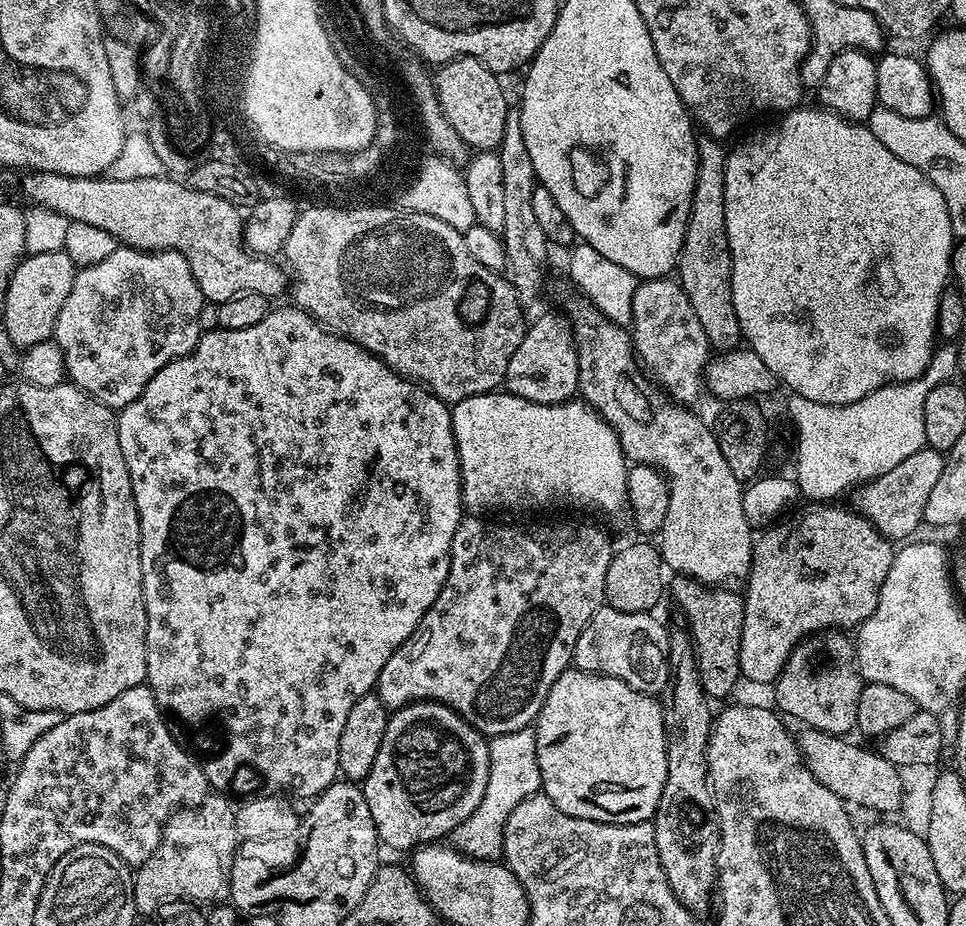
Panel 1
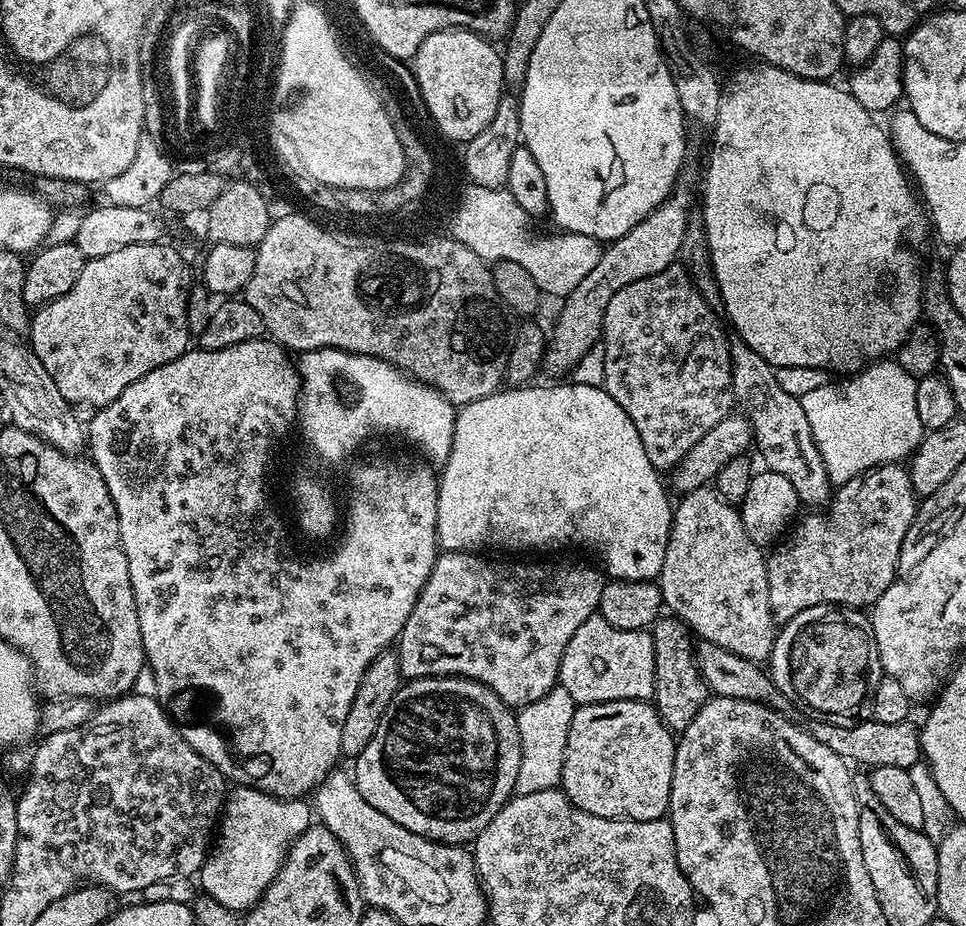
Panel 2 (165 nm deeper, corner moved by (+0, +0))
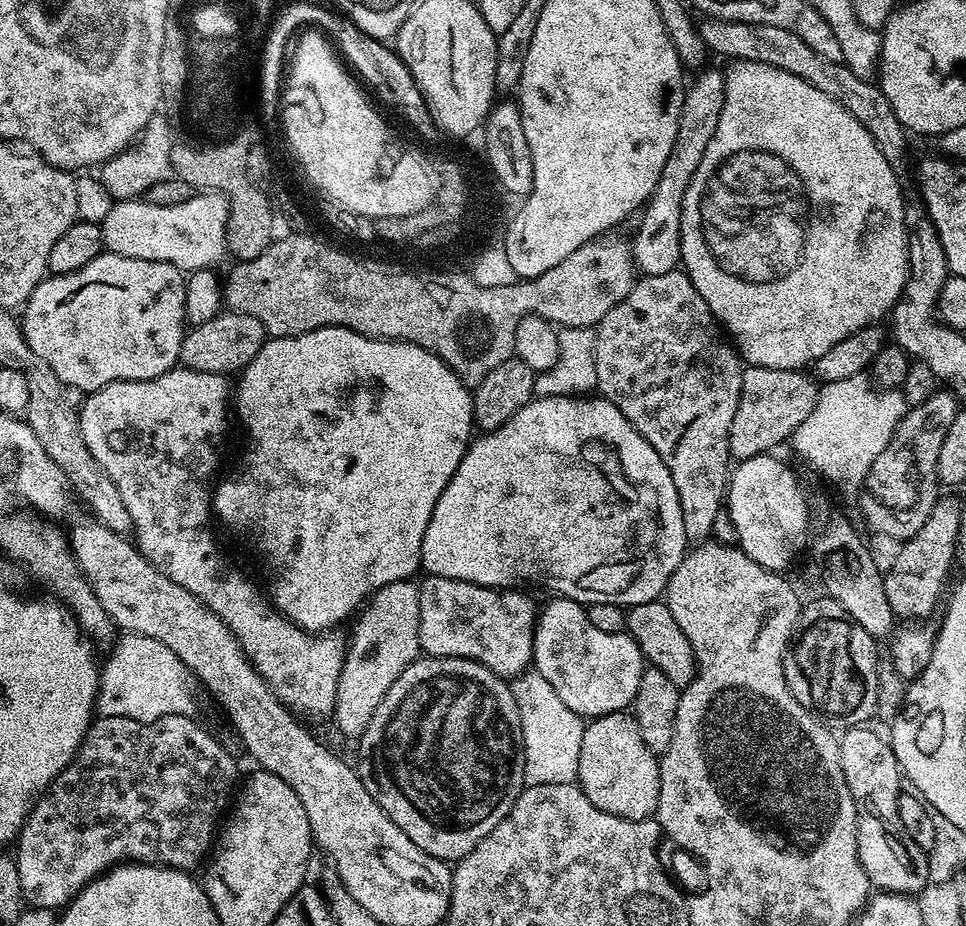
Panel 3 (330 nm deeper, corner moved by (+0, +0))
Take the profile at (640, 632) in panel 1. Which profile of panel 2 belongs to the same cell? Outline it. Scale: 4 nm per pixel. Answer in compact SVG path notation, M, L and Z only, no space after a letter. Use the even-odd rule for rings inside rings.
M600 615L586 618L578 630L574 630L574 638L566 642L566 650L560 663L559 687L565 688L576 705L597 704L598 702L614 702L615 700L651 701L654 694L654 642L648 630L618 630L606 622Z

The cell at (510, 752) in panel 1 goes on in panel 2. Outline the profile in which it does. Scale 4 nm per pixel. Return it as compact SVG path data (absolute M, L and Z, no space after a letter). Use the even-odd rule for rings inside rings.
M557 686L542 694L538 702L530 702L516 712L516 725L522 746L522 762L518 762L515 795L534 794L538 790L550 790L560 784L570 734L570 722L574 722L577 707L574 698L570 698L569 692Z

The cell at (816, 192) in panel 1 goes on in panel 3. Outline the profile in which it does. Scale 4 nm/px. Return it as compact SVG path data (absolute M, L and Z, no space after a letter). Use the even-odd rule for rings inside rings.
M734 60L727 66L729 68L726 68L726 106L722 106L722 118L718 118L718 130L714 130L714 138L710 138L710 146L706 146L706 154L702 158L702 163L698 165L698 170L694 170L694 178L690 178L690 186L686 186L686 198L682 202L682 234L680 235L682 268L694 282L698 294L702 294L706 306L710 306L713 316L722 325L723 331L729 337L733 336L731 339L734 341L735 347L749 365L766 366L774 370L790 370L791 368L804 370L815 365L816 360L822 358L822 354L826 354L826 350L830 350L830 346L838 346L838 342L842 342L842 338L850 338L858 330L879 325L880 319L883 316L885 319L898 302L908 281L908 230L904 227L906 196L890 162L886 162L886 158L882 158L882 150L878 150L878 142L874 142L870 130L866 130L866 126L862 126L862 122L858 122L858 118L854 118L854 114L850 114L850 110L846 110L841 104L834 102L834 98L830 98L830 94L822 94L822 90L818 90L818 86L810 86L810 82L802 82L802 78L798 78L778 66L766 66L762 62L750 62L749 60Z

